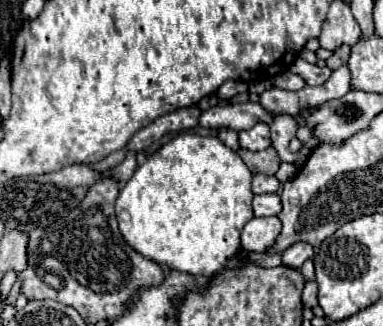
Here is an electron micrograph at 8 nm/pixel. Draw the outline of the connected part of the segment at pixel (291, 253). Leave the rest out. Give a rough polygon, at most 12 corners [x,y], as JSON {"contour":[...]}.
{"contour":[[294,243],[280,253],[282,263],[300,269],[312,257],[310,243]]}

